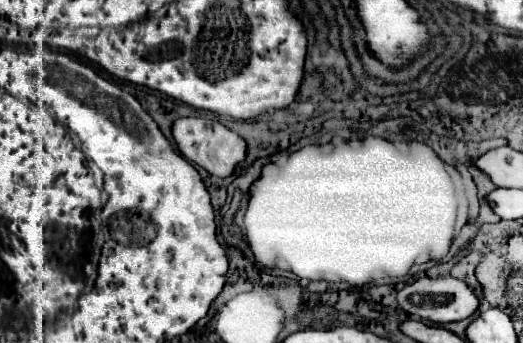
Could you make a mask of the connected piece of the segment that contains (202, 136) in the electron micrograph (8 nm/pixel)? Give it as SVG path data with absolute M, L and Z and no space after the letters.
M182 117L172 125L172 137L180 149L180 153L194 165L204 167L208 173L216 177L228 177L238 163L246 159L246 141L234 131L226 129L222 123L204 119L204 117Z

